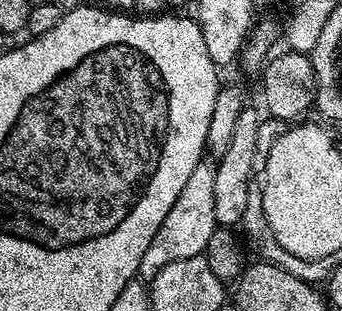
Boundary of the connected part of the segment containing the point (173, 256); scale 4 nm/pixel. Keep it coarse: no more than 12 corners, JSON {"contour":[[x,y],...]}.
{"contour":[[202,161],[143,253],[144,282],[204,252],[218,226],[216,166]]}

